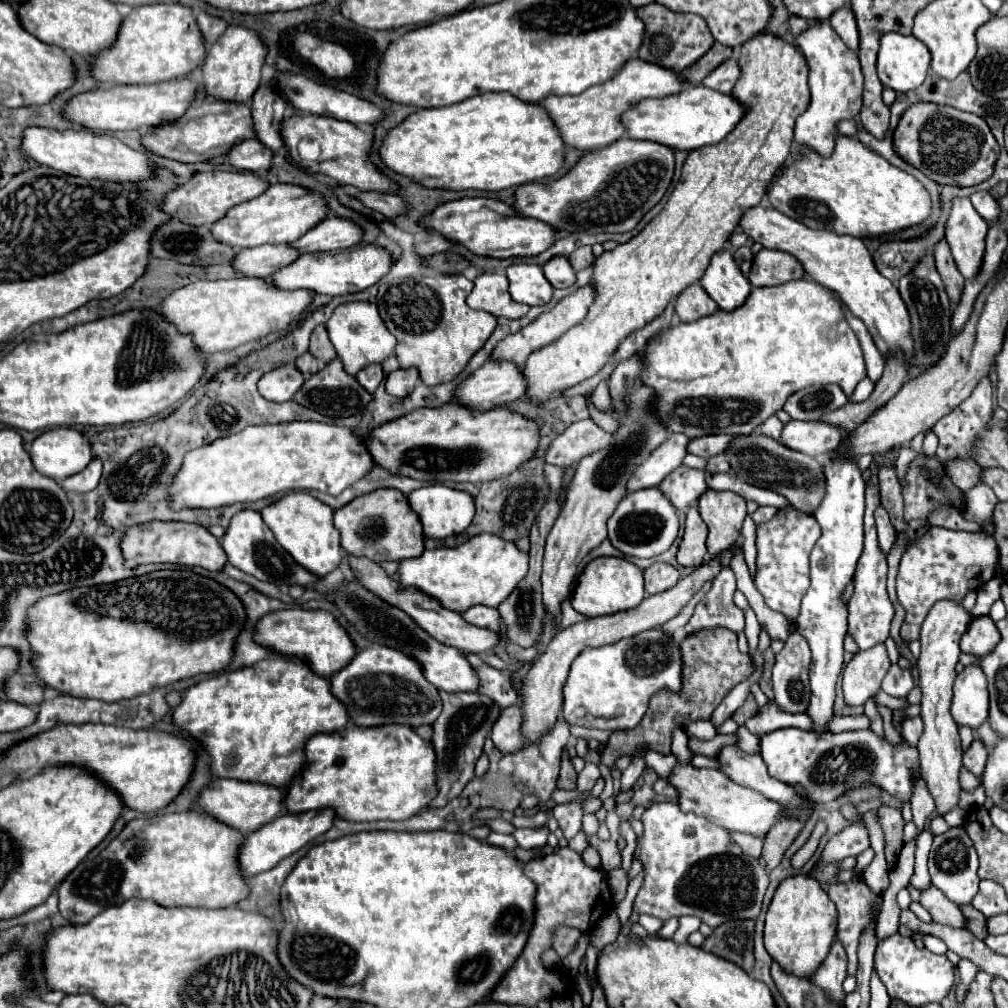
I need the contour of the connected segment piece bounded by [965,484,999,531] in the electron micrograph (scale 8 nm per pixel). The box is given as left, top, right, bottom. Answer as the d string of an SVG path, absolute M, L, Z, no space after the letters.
M981 484L981 488L971 488L969 492L965 492L967 500L969 500L969 516L973 516L973 522L983 530L983 522L991 518L993 510L997 505L997 496L987 484Z

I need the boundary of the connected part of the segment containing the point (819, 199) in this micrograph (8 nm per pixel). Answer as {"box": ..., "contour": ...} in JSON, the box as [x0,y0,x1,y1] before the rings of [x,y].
{"box":[767,134,933,238],"contour":[[[839,134],[833,156],[823,158],[811,150],[803,150],[803,156],[775,176],[771,188],[767,190],[769,202],[775,210],[785,216],[813,228],[813,230],[831,230],[837,234],[849,234],[857,238],[881,238],[915,224],[925,222],[931,216],[933,204],[925,186],[911,174],[891,166],[885,158],[877,156],[873,150],[865,148],[857,138],[845,138]]]}

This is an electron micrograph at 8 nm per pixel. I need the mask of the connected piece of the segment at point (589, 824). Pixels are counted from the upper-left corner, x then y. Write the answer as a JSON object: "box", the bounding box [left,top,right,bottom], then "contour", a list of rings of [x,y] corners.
{"box":[582,813,599,835],"contour":[[[588,813],[583,815],[582,819],[582,830],[588,835],[596,835],[598,832],[599,823],[595,813]]]}

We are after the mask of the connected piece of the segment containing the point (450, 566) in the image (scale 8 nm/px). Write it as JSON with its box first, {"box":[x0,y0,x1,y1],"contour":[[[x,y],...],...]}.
{"box":[399,534,529,612],"contour":[[[477,534],[473,538],[469,538],[465,544],[457,546],[457,548],[437,548],[437,550],[425,550],[421,556],[417,558],[409,558],[403,560],[399,566],[399,584],[403,588],[407,586],[415,586],[421,592],[437,598],[445,608],[455,610],[455,612],[465,612],[471,606],[477,604],[485,604],[491,608],[497,608],[513,590],[515,586],[527,576],[529,572],[529,552],[523,552],[517,548],[515,542],[505,540],[497,534]]]}

